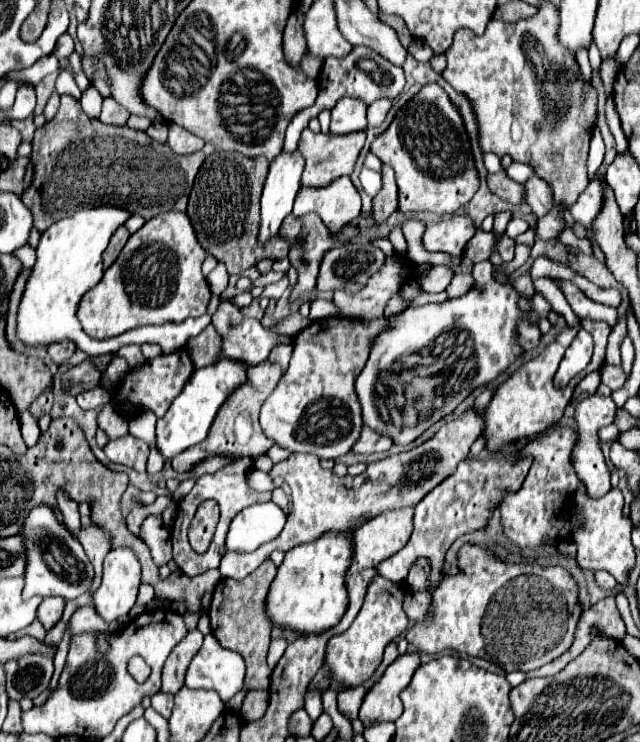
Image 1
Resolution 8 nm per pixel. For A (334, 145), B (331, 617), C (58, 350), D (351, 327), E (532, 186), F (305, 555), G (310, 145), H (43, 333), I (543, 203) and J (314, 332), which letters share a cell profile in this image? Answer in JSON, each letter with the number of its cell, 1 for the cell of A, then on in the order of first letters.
{"A":1,"B":2,"C":3,"D":4,"E":5,"F":2,"G":1,"H":6,"I":5,"J":4}

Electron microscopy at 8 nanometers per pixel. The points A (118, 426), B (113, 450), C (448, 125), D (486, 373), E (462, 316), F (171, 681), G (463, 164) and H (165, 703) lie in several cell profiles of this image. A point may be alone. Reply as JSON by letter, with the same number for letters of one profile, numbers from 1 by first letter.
{"A":1,"B":2,"C":3,"D":4,"E":4,"F":5,"G":3,"H":6}

